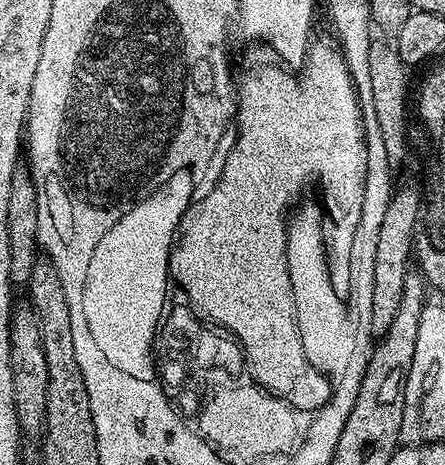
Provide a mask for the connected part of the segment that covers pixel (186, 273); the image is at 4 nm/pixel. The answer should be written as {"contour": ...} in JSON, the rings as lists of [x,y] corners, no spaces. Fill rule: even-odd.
{"contour":[[[319,43],[315,47],[315,55],[311,55],[311,67],[307,67],[307,75],[303,75],[303,83],[295,83],[295,79],[287,79],[287,75],[279,75],[279,71],[259,71],[259,75],[251,75],[247,83],[243,83],[243,139],[239,139],[239,147],[235,147],[235,155],[231,155],[231,163],[227,163],[227,171],[223,171],[223,183],[210,185],[203,196],[201,194],[191,202],[191,215],[183,215],[179,223],[177,238],[170,262],[173,264],[173,279],[183,286],[183,295],[192,312],[204,320],[210,321],[214,326],[224,330],[232,339],[239,342],[246,363],[246,373],[255,380],[259,386],[266,388],[271,394],[299,410],[313,410],[323,407],[331,396],[332,380],[327,378],[320,370],[308,365],[304,357],[304,340],[297,333],[293,322],[294,297],[291,292],[290,282],[286,277],[283,255],[283,231],[285,230],[285,209],[293,203],[313,182],[321,185],[323,193],[329,197],[329,205],[336,216],[337,225],[330,233],[331,256],[333,256],[334,274],[337,276],[338,289],[343,291],[345,281],[348,279],[348,251],[350,249],[349,237],[352,236],[353,221],[359,215],[359,206],[365,195],[365,173],[367,172],[367,154],[365,153],[365,139],[359,139],[359,111],[355,111],[355,95],[351,95],[351,83],[347,83],[347,71],[343,71],[343,59],[331,51],[331,43]]]}

